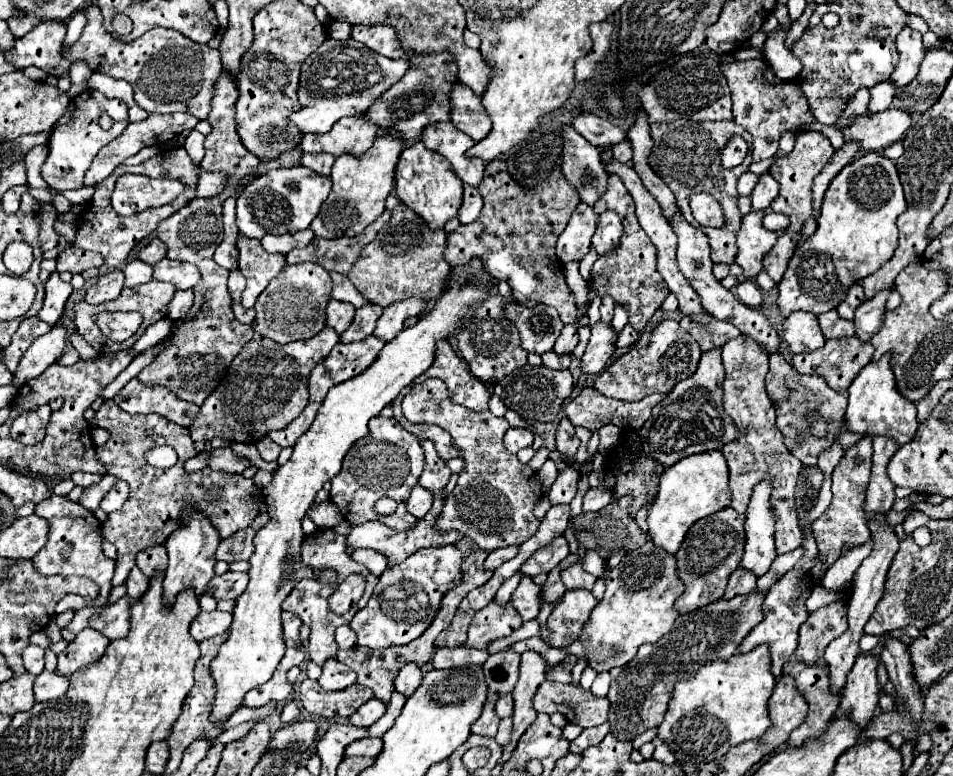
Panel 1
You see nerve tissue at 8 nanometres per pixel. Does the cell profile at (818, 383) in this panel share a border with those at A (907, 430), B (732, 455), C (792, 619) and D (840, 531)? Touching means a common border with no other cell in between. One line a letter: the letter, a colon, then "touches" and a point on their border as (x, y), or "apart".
A: touches (846, 422)
B: touches (776, 416)
C: touches (829, 447)
D: touches (855, 443)

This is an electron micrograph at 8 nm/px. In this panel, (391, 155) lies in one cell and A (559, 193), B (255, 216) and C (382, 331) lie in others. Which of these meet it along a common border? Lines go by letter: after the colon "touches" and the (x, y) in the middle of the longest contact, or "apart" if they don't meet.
A: apart
B: touches (323, 201)
C: apart

